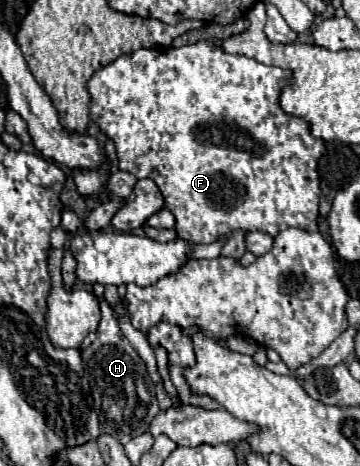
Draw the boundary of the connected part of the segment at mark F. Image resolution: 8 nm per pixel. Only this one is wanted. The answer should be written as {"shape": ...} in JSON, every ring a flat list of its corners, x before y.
{"shape":[[198,42,192,46,182,48,168,48,168,50,138,50,128,56,120,56,118,60,102,66,94,76,88,80,90,92,90,120,94,120,100,130,116,144,116,154,120,162,120,170,134,174,136,178,152,178,164,196,164,208,170,210,176,218,176,232,182,240,190,244,212,244,220,238,228,240,236,230,242,232,280,232,286,226,302,228,306,232,318,232,318,202,320,202,320,174,318,174,318,160,326,154,324,140,314,138,308,130,308,124,300,118,288,116,278,106,278,94,282,86,290,80,290,72,282,68,264,66,256,60,238,54,226,54,218,48,216,42]]}

